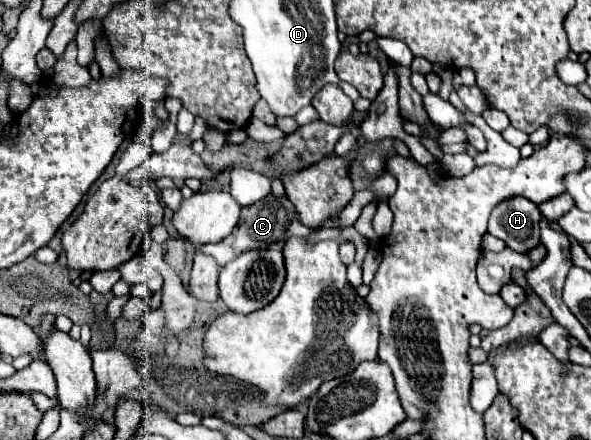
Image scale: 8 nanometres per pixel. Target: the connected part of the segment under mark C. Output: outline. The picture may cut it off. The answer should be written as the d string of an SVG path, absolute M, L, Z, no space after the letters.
M268 194L266 198L246 206L242 210L240 224L234 228L234 232L230 236L226 236L224 240L220 240L216 244L200 246L200 250L210 252L210 256L214 256L220 266L224 266L224 264L228 264L228 260L236 258L246 248L274 248L274 250L282 250L282 246L288 240L288 236L310 236L310 234L312 234L312 228L308 228L308 226L304 226L300 222L300 216L298 216L294 204L286 196L278 198L274 194Z

